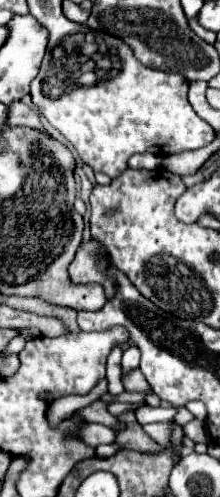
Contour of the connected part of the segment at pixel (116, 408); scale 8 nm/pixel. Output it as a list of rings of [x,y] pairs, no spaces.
[[[114,402],[109,405],[107,405],[107,410],[114,416],[119,416],[122,413],[129,411],[129,410],[136,410],[136,408],[139,408],[142,406],[143,403],[136,403],[136,404],[131,404],[131,403],[121,403],[121,402]]]

